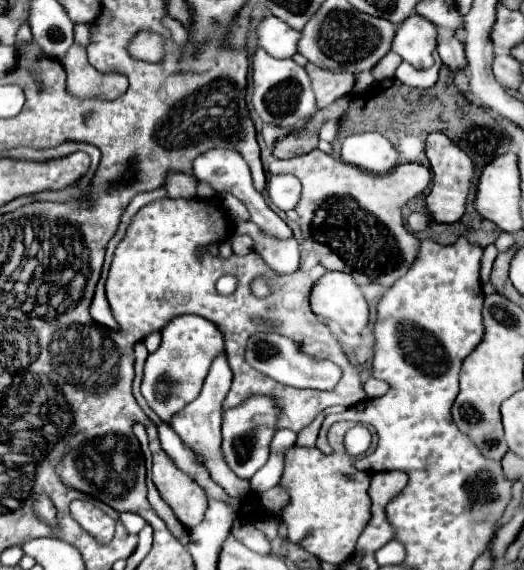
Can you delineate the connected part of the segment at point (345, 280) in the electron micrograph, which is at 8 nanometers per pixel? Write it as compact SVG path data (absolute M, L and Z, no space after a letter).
M327 272L315 282L311 310L325 320L335 320L349 336L359 334L369 322L369 306L355 280L345 272Z

